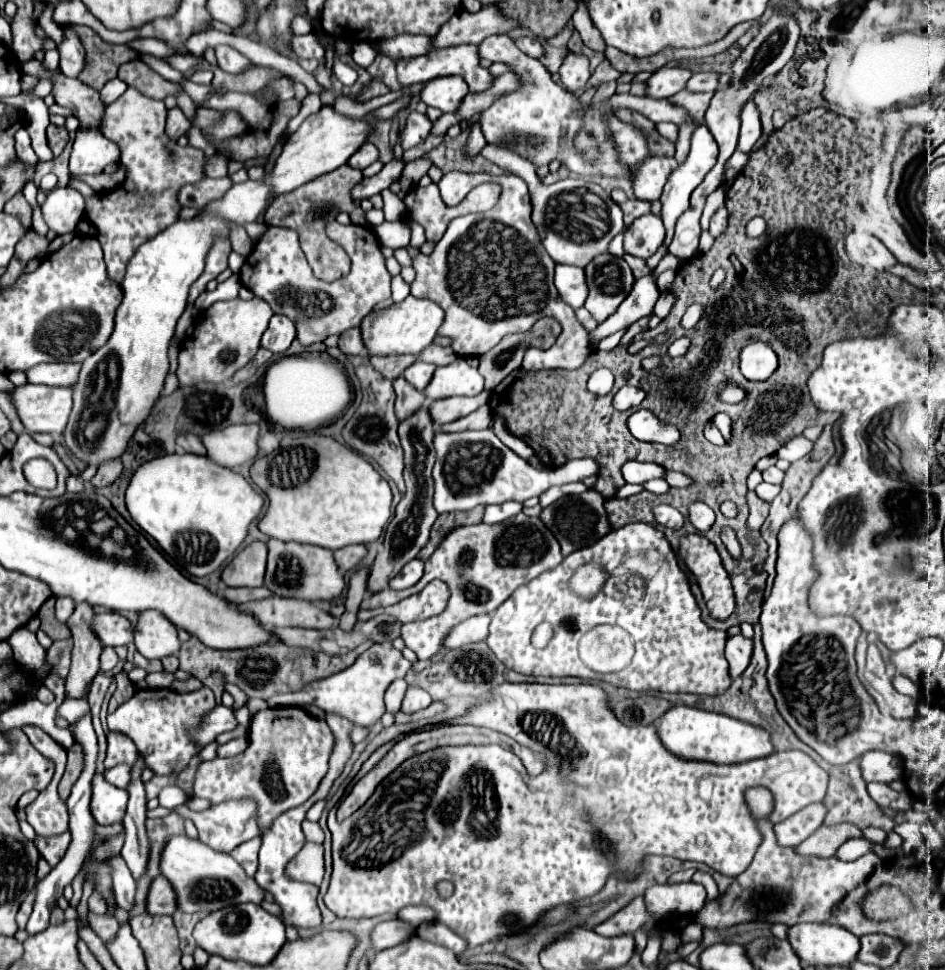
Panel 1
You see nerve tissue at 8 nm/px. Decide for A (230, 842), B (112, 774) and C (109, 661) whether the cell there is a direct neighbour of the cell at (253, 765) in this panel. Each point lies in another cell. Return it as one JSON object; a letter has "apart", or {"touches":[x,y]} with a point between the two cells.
{"A":{"touches":[244,799]},"B":"apart","C":"apart"}

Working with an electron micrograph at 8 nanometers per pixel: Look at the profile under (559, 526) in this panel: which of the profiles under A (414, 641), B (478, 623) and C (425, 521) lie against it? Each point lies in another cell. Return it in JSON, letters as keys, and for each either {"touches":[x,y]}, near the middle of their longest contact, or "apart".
{"A":{"touches":[553,534]},"B":"apart","C":"apart"}

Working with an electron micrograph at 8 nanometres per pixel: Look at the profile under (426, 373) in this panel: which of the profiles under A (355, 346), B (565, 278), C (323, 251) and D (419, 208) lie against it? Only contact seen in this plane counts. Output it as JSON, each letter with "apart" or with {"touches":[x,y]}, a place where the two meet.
{"A":"apart","B":"apart","C":"apart","D":"apart"}

